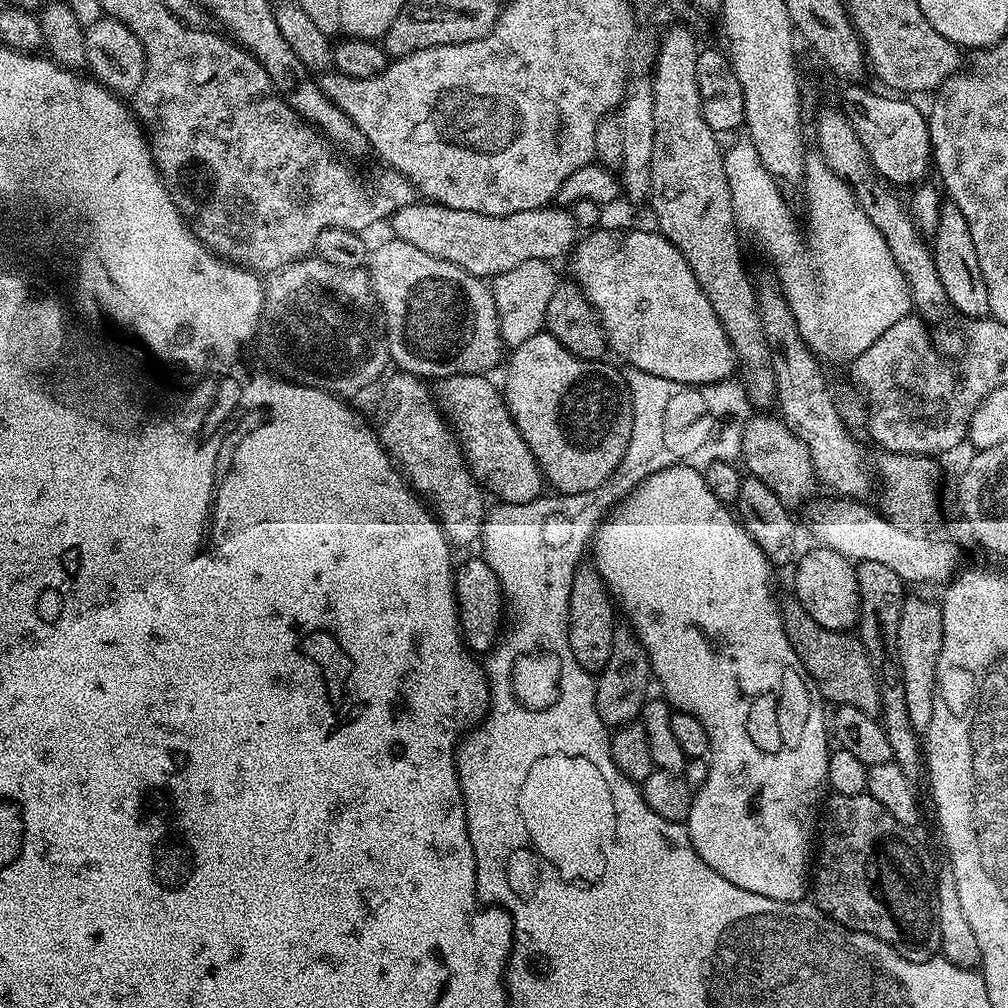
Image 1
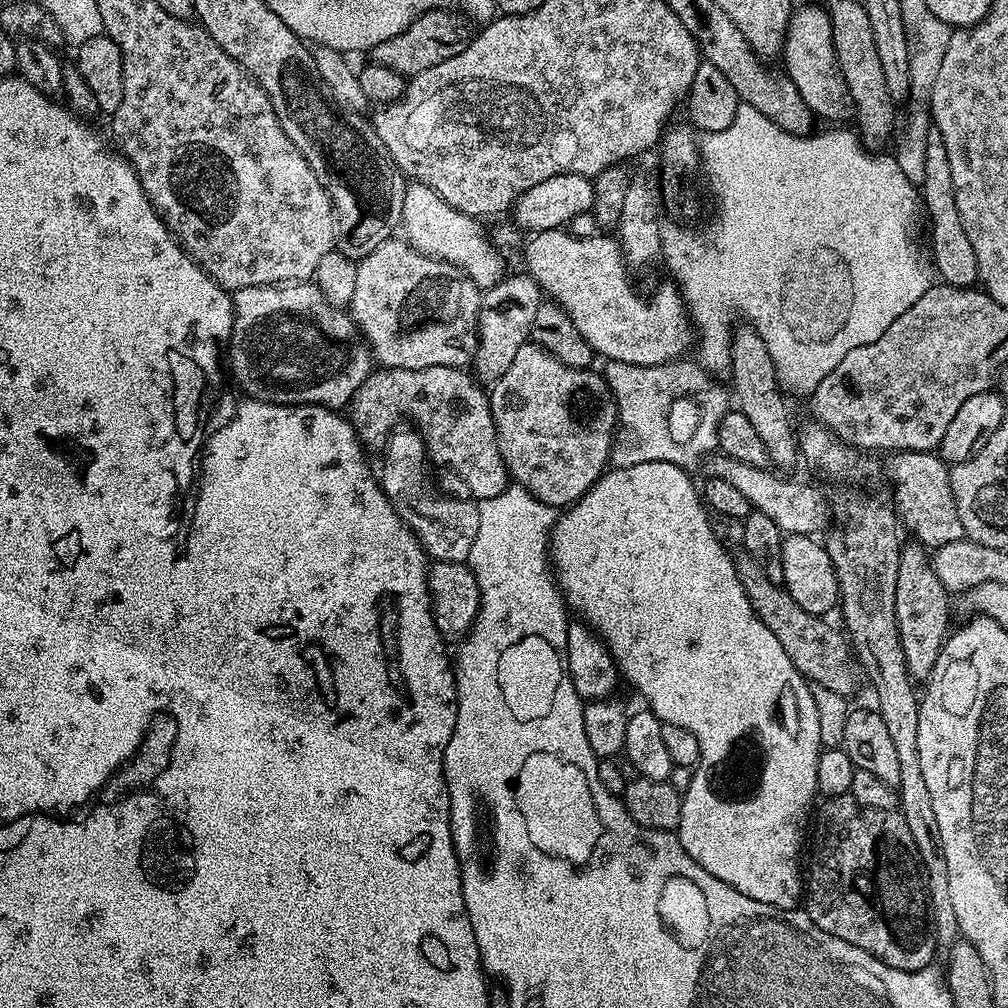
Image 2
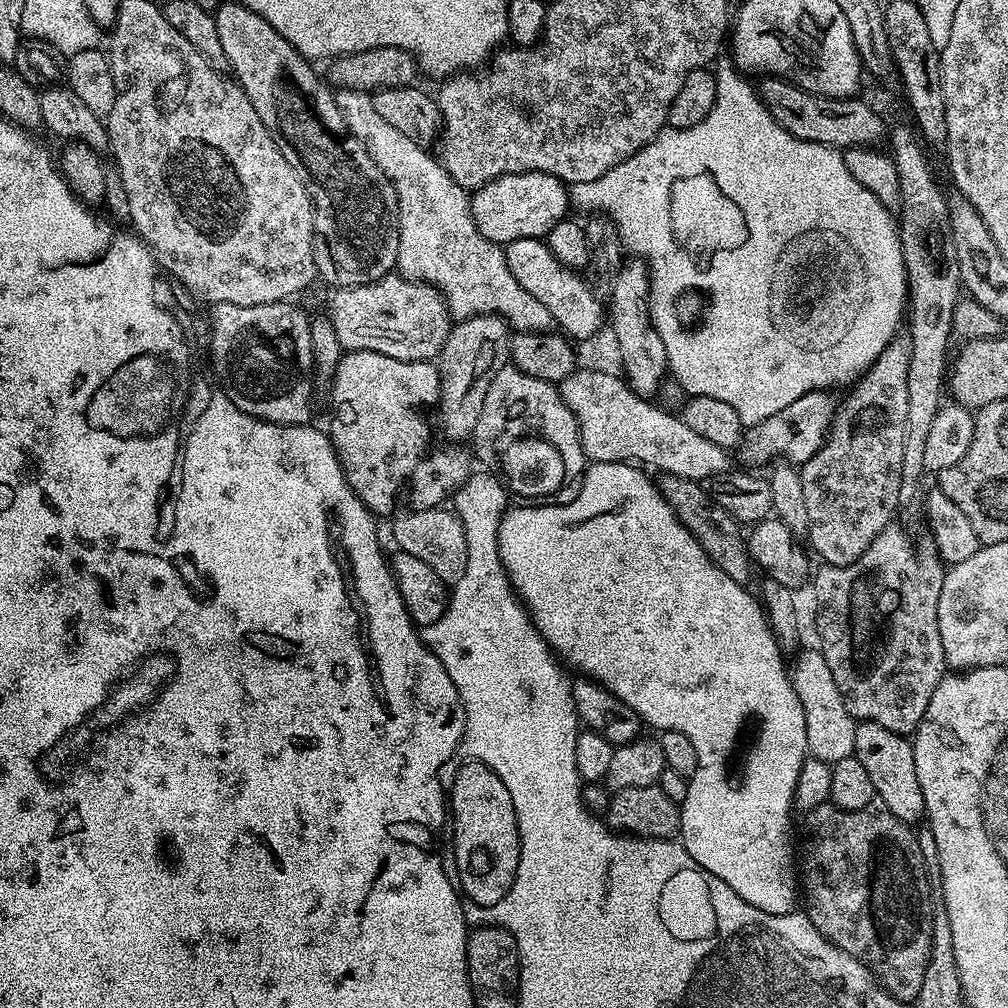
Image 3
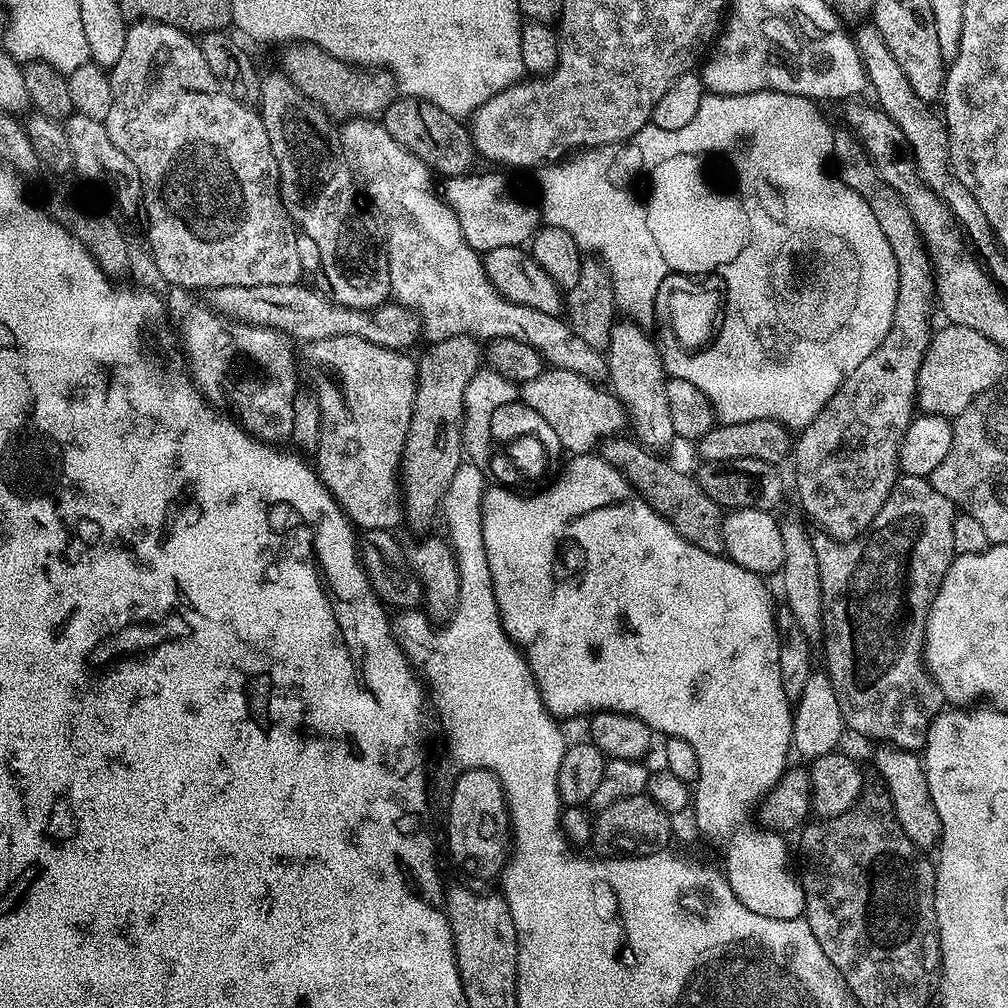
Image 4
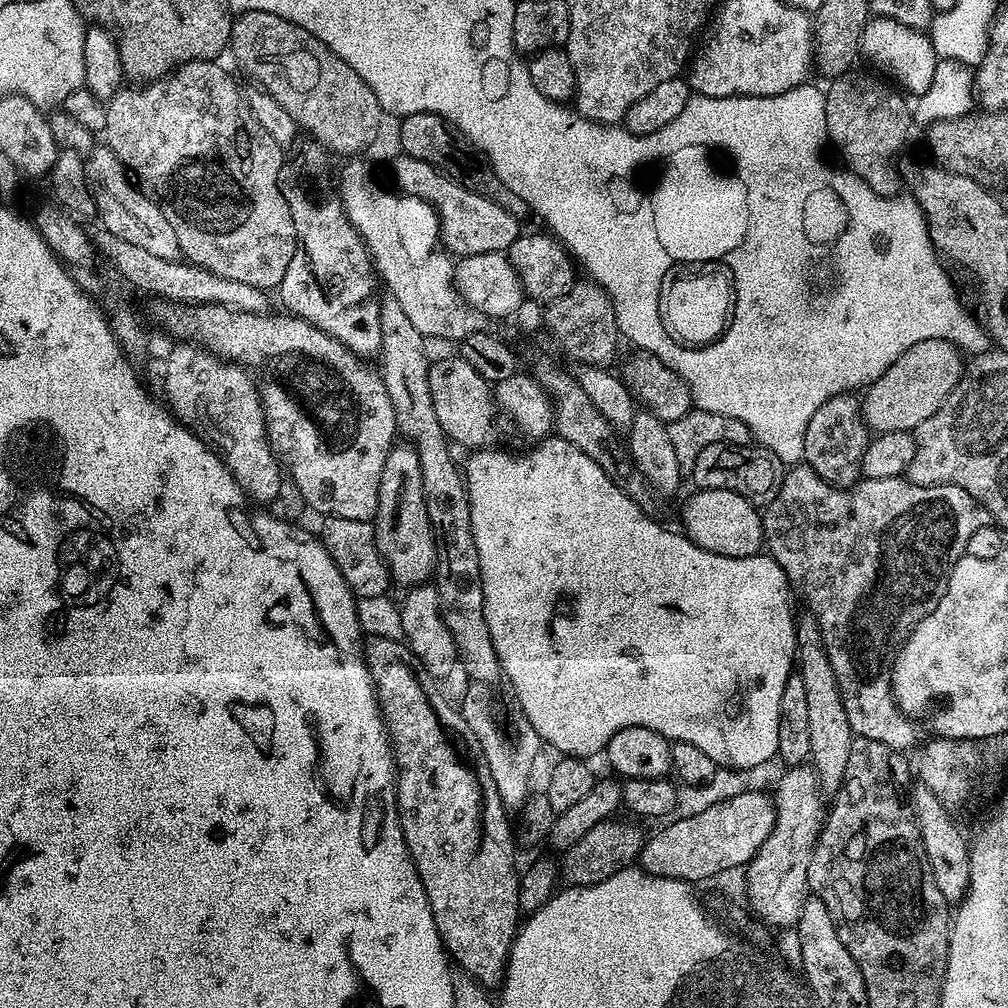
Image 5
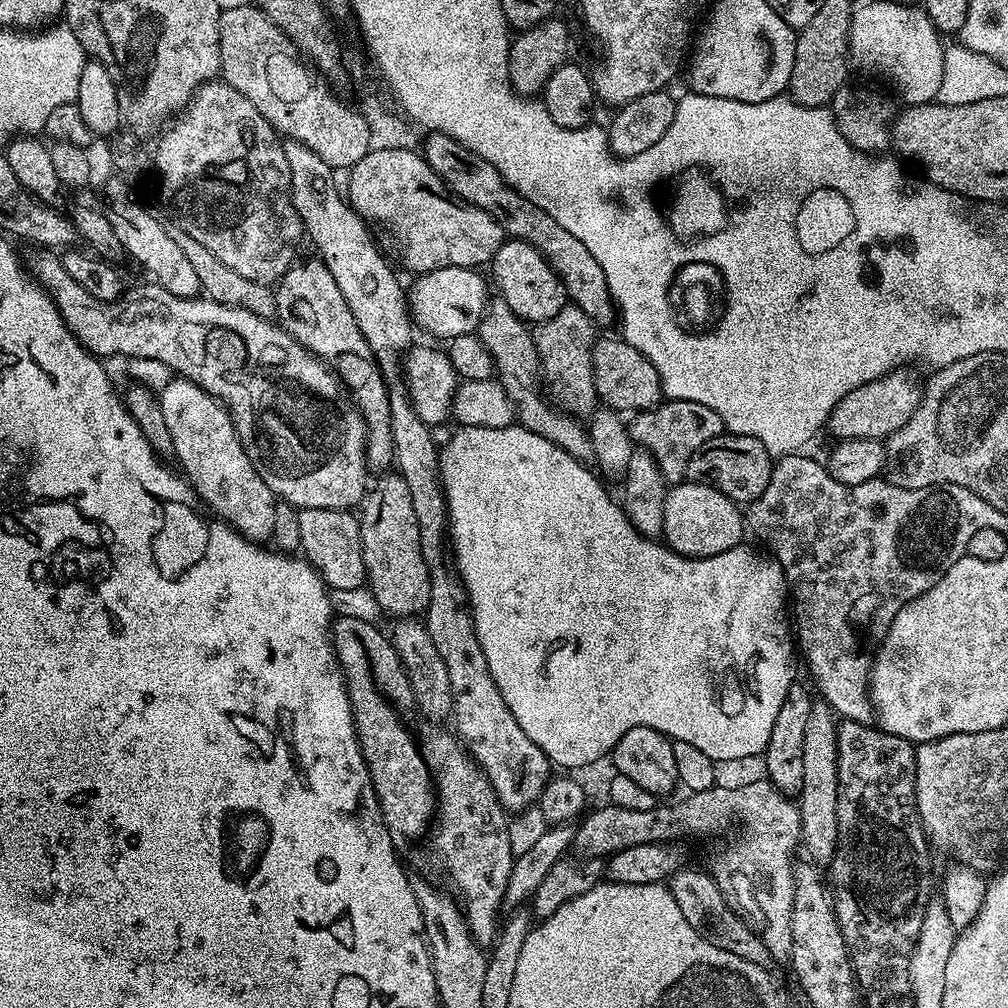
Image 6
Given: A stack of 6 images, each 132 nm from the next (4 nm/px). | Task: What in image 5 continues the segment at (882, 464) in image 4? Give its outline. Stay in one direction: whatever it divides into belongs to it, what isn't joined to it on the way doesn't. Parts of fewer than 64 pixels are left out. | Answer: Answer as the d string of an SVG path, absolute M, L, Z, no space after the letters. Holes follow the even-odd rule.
M856 75L837 76L829 83L832 85L827 85L824 94L827 139L844 159L843 167L847 171L862 178L879 196L892 198L902 188L902 172L896 169L896 155L907 142L908 131L914 128L914 112L909 101L907 104L905 97L883 79ZM852 394L835 396L818 406L814 418L810 418L810 426L806 426L803 463L813 468L818 478L836 488L848 490L861 479L869 443L870 429L864 420L861 401Z

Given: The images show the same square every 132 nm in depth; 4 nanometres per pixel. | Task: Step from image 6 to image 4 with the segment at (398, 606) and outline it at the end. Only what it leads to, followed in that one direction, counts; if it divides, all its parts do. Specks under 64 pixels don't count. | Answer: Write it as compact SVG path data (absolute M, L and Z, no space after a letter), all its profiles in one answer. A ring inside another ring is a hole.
M455 336L437 340L427 345L416 366L416 397L410 418L410 430L406 434L404 456L400 459L399 481L402 485L402 503L404 506L403 523L409 524L416 532L428 534L432 523L438 520L442 512L444 495L454 479L454 473L462 463L464 451L464 395L470 378L482 367L482 344L473 336Z

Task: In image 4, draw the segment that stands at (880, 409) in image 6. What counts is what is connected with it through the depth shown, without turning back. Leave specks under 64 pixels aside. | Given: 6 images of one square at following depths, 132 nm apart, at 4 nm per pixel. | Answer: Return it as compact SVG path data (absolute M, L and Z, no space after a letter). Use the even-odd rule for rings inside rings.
M949 323L943 327L933 331L932 340L922 358L920 373L916 378L915 407L930 416L954 418L962 414L966 406L970 406L975 396L1005 379L1005 353L997 344L990 342L990 338L982 338L978 330Z

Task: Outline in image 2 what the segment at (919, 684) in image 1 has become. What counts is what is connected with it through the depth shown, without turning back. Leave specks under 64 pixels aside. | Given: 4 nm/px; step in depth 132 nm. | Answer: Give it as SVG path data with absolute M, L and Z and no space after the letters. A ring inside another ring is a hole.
M919 542L905 543L900 549L898 562L898 590L894 594L894 610L898 634L904 651L904 665L913 681L929 679L938 662L938 654L950 635L948 628L948 599L950 593L934 574L929 549Z

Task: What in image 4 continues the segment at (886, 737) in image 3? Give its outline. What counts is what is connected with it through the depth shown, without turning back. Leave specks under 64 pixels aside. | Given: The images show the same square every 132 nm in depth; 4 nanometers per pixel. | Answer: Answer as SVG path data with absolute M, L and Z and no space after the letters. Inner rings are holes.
M880 746L876 752L876 766L884 778L883 785L886 787L888 796L896 811L898 822L902 830L916 843L921 850L935 849L941 839L940 819L938 810L930 796L930 786L926 782L924 773L924 761L915 751L907 748L893 748Z

